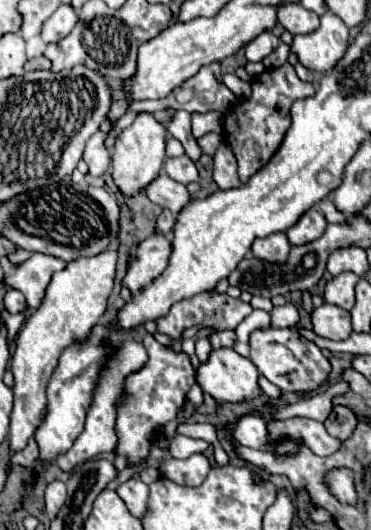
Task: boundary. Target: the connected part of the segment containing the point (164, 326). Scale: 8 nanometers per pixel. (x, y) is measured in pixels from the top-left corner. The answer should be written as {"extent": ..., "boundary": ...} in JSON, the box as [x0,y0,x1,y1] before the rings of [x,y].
{"extent":[157,293,253,339],"boundary":[[[199,293],[193,299],[185,299],[175,303],[169,313],[157,319],[159,333],[167,333],[173,339],[179,339],[181,333],[197,323],[215,327],[215,331],[235,329],[253,307],[243,303],[241,299],[231,299],[229,295],[213,295],[213,293]]]}

